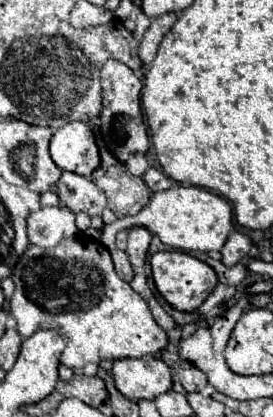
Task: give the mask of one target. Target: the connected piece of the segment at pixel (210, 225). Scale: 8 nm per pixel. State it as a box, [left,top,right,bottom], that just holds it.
[100,185,232,253]

